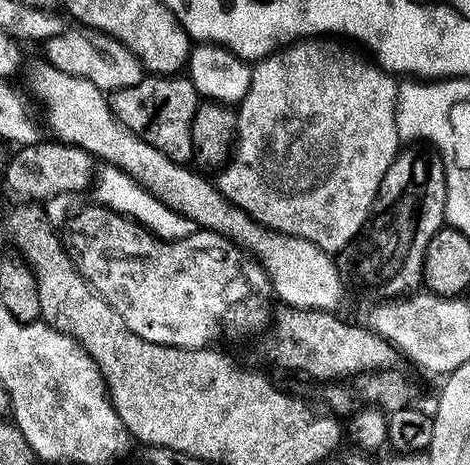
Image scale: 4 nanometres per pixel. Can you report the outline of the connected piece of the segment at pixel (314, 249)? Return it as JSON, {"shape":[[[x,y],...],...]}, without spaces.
{"shape":[[[47,63],[40,65],[33,71],[28,85],[32,88],[31,96],[36,96],[44,104],[44,109],[48,112],[48,125],[52,128],[51,136],[57,142],[85,149],[104,165],[112,165],[120,173],[130,175],[159,201],[190,219],[193,226],[230,238],[235,245],[260,262],[268,275],[271,292],[276,292],[287,308],[323,309],[327,313],[336,313],[339,310],[339,305],[344,301],[346,281],[333,254],[310,243],[310,239],[298,239],[294,235],[279,233],[259,225],[246,211],[230,204],[215,184],[208,185],[202,178],[205,176],[179,165],[176,162],[179,160],[173,159],[163,149],[150,147],[150,143],[134,135],[134,131],[126,128],[112,114],[104,90],[94,87],[90,79],[66,75]]]}

